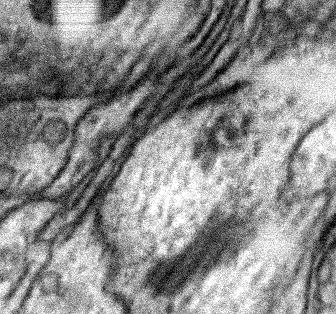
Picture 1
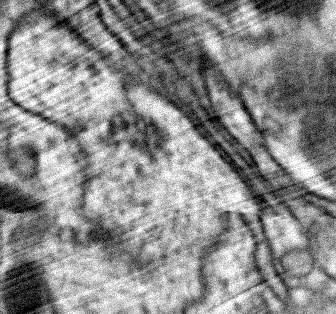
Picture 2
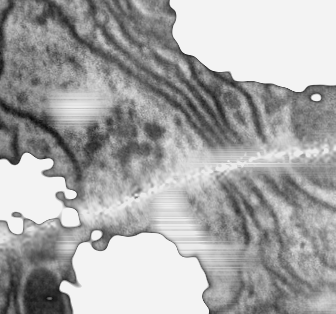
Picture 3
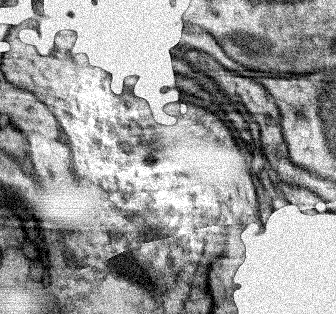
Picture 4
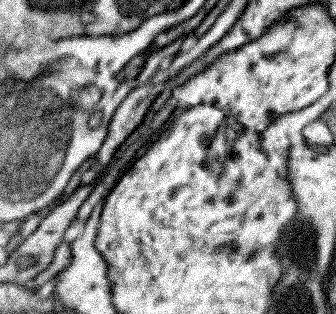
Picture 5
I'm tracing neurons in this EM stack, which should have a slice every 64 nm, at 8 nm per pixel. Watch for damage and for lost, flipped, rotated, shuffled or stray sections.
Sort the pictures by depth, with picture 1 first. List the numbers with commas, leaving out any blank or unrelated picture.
1, 4, 2, 5, 3

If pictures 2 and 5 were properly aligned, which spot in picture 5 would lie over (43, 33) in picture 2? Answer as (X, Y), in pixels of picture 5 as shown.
(303, 32)

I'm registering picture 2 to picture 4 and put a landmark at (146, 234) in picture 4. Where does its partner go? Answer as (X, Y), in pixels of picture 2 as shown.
(98, 234)

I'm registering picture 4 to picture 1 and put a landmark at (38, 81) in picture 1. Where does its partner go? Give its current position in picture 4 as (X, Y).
(314, 62)

